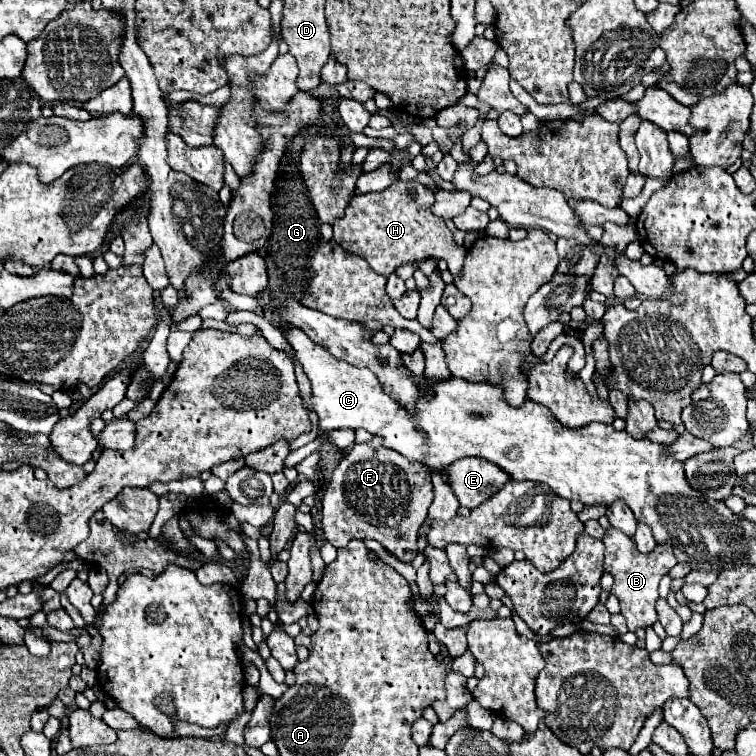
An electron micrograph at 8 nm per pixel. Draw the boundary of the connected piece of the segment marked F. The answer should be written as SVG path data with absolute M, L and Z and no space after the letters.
M375 435L371 441L355 445L335 467L323 497L323 533L333 547L345 547L351 539L377 539L399 561L411 563L417 555L417 531L431 501L429 467L383 447L383 441Z

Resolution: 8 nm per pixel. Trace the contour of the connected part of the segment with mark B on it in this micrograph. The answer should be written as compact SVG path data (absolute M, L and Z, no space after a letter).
M607 529L603 543L605 543L605 571L609 571L615 579L611 593L621 601L621 615L627 619L629 631L653 625L657 621L655 601L659 599L657 595L659 581L677 563L671 545L657 545L651 553L643 555L641 551L637 551L631 537L623 535L617 529Z

